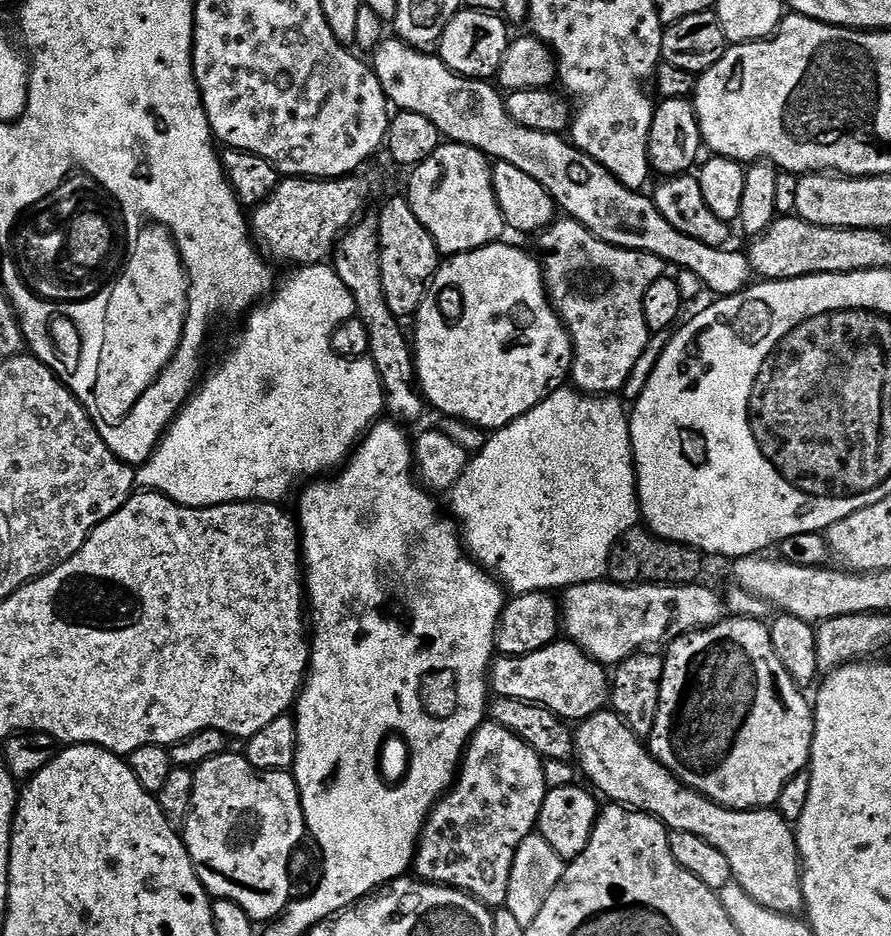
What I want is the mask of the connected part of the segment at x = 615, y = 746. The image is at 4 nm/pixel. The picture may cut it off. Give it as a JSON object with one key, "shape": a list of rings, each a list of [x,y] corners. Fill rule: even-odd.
{"shape":[[[605,710],[597,712],[591,720],[585,720],[578,728],[578,768],[581,773],[588,775],[593,789],[601,797],[609,796],[609,801],[620,806],[627,806],[637,812],[647,812],[664,823],[665,828],[672,832],[698,834],[710,846],[722,850],[726,860],[732,865],[732,875],[735,883],[739,884],[754,902],[766,906],[775,912],[796,914],[805,907],[804,886],[802,883],[802,861],[800,850],[796,847],[796,834],[793,825],[772,808],[753,809],[751,812],[740,813],[737,808],[724,808],[721,804],[706,799],[701,792],[686,787],[675,774],[664,764],[661,764],[646,747],[645,741],[637,736],[615,712]],[[748,859],[748,864],[739,864],[739,860]]]}

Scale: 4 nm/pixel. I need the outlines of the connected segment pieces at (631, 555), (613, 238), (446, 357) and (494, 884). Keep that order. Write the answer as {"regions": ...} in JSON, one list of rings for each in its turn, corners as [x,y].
{"regions":[[[[633,530],[624,537],[614,553],[610,565],[610,576],[615,583],[625,586],[638,584],[695,584],[704,572],[705,557],[695,548],[686,544],[675,544],[673,540],[663,540],[651,531]]],[[[399,38],[385,39],[376,49],[374,59],[374,71],[384,87],[384,93],[399,111],[422,114],[438,126],[441,137],[477,148],[493,161],[518,166],[518,170],[530,174],[534,182],[542,182],[557,205],[563,211],[565,208],[571,219],[583,224],[599,240],[605,240],[616,248],[654,254],[670,266],[676,267],[677,264],[677,269],[698,274],[705,289],[713,292],[716,298],[739,296],[749,287],[748,279],[753,279],[754,273],[743,251],[732,252],[728,248],[706,246],[706,242],[698,242],[698,238],[682,234],[682,230],[662,218],[651,195],[627,188],[563,135],[530,130],[518,123],[505,97],[503,100],[499,96],[501,93],[495,87],[491,88],[491,83],[469,80],[451,72],[439,55],[411,48]]],[[[504,243],[445,259],[434,277],[436,297],[434,292],[421,307],[414,332],[416,378],[425,401],[444,416],[488,430],[506,428],[537,408],[569,379],[574,363],[572,338],[550,299],[541,261]]],[[[481,724],[472,735],[462,758],[458,781],[432,809],[432,815],[424,826],[414,861],[415,875],[424,882],[467,892],[493,910],[505,907],[508,903],[508,887],[516,851],[525,838],[537,831],[539,814],[548,796],[545,763],[544,757],[538,755],[525,740],[518,738],[501,724]]]]}

